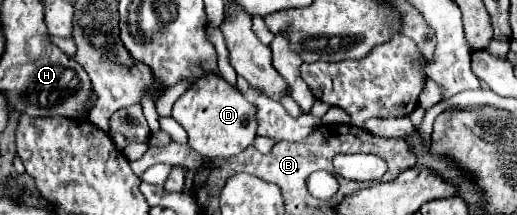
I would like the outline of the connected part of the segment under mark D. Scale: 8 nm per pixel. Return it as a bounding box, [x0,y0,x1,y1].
[172,76,256,158]

